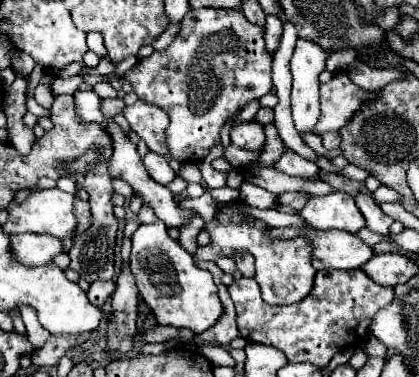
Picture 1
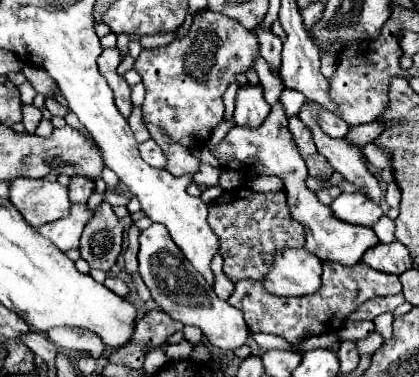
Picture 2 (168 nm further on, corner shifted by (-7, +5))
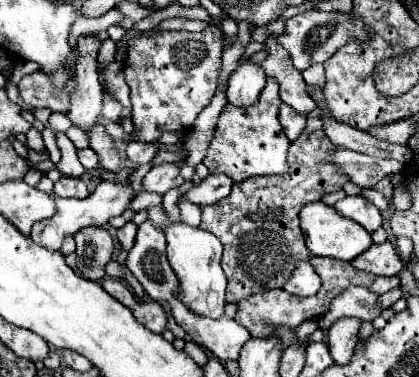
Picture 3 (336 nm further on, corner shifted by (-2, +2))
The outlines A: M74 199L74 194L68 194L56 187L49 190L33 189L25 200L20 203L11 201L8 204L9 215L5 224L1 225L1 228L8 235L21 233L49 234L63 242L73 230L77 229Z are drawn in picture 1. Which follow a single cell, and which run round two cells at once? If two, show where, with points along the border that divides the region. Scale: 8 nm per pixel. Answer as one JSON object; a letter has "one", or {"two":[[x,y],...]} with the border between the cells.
{"A":"one"}

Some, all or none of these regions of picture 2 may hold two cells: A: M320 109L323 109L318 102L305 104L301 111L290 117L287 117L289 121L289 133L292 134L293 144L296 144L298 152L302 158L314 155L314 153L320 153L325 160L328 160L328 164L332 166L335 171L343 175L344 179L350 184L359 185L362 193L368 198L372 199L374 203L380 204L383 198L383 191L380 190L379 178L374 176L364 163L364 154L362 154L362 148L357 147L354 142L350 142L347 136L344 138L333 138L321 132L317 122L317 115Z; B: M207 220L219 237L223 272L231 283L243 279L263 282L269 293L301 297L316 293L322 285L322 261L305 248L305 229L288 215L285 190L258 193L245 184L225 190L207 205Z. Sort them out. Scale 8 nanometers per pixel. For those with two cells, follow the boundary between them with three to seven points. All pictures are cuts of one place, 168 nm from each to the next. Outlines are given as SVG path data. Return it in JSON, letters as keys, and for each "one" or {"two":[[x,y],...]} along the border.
{"A":{"two":[[297,114],[311,133],[317,152]]},"B":{"two":[[304,248],[285,248],[278,251],[272,258],[272,264],[263,281]]}}

